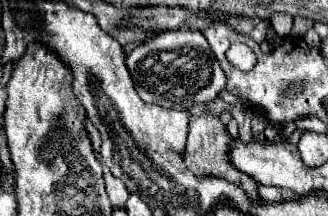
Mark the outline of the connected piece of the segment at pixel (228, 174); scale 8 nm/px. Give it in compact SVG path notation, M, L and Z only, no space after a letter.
M207 112L201 116L191 116L189 122L189 140L187 140L187 152L185 152L185 164L189 170L193 170L197 176L217 176L217 178L227 178L241 186L253 200L259 198L257 194L257 182L253 178L247 178L247 174L241 174L237 168L231 166L229 162L229 146L233 144L233 138L227 132L227 126L219 120L219 116Z

